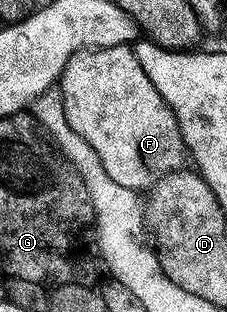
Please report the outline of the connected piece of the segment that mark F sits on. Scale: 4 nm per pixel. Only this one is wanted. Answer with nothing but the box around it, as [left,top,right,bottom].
[60,45,187,192]

